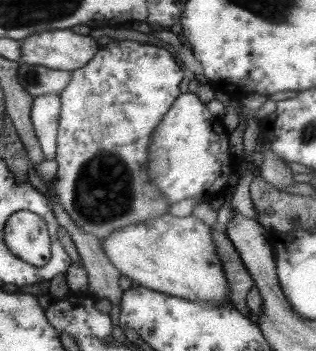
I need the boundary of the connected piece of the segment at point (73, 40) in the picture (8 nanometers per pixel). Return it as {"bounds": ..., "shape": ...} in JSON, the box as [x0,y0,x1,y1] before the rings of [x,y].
{"bounds":[18,29,98,71],"shape":[[[68,29],[40,31],[18,43],[20,63],[56,71],[78,71],[94,59],[94,53],[98,53],[98,47],[90,37],[76,35]]]}

